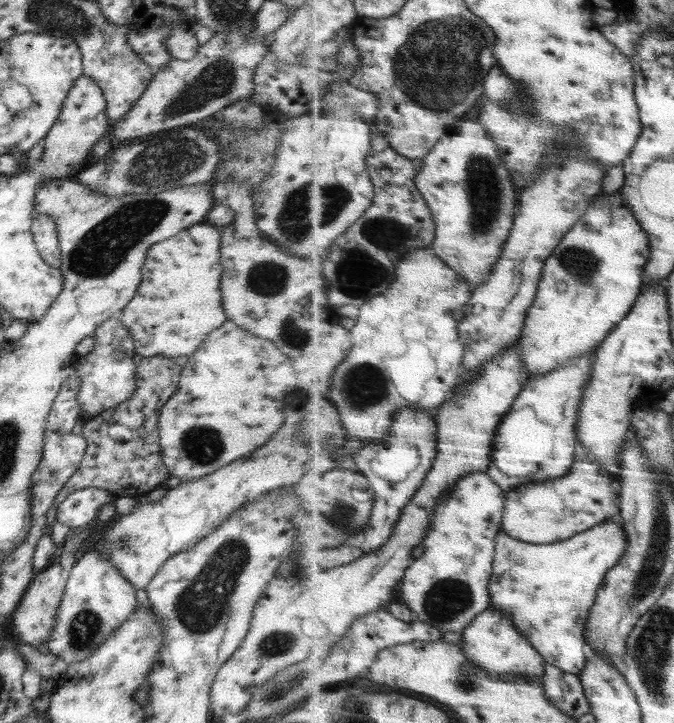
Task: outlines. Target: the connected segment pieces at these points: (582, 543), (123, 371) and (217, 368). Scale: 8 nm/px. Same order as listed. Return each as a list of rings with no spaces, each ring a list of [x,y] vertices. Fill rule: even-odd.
[[[610,519],[571,539],[551,544],[526,543],[502,531],[496,541],[495,571],[490,586],[491,606],[511,614],[516,628],[545,656],[547,665],[581,675],[591,655],[588,628],[593,606],[607,574],[626,556],[629,544],[621,519]]]
[[[120,318],[105,320],[95,330],[93,338],[95,340],[93,351],[86,356],[80,356],[73,368],[81,380],[77,401],[81,404],[80,412],[85,420],[94,418],[117,404],[122,404],[132,396],[137,379],[135,373],[137,364],[133,360],[137,352],[134,350],[132,337]]]
[[[229,318],[224,321],[222,326],[209,332],[204,337],[202,344],[196,349],[196,352],[183,366],[176,392],[166,401],[166,404],[164,404],[160,412],[158,429],[160,434],[161,459],[171,477],[176,477],[178,480],[183,481],[205,478],[207,475],[212,474],[212,472],[216,472],[216,470],[218,470],[217,468],[222,468],[224,465],[247,456],[268,443],[268,440],[272,439],[272,437],[276,435],[276,432],[280,431],[280,428],[284,425],[284,406],[286,406],[286,402],[288,402],[288,396],[294,392],[294,388],[297,388],[296,371],[292,368],[292,364],[293,362],[290,358],[283,352],[280,352],[280,349],[276,348],[276,345],[271,340],[260,338],[240,328],[240,326],[234,324]]]

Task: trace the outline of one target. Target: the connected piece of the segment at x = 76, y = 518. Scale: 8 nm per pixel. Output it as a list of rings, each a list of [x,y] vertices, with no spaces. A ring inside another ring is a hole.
[[[84,488],[69,494],[58,506],[55,516],[57,525],[76,529],[77,526],[91,525],[100,508],[117,497],[102,488]]]

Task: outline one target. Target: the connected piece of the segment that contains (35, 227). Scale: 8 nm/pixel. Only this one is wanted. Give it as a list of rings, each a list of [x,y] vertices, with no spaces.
[[[35,214],[31,222],[33,241],[44,262],[54,269],[60,268],[60,247],[54,219],[44,214]]]

